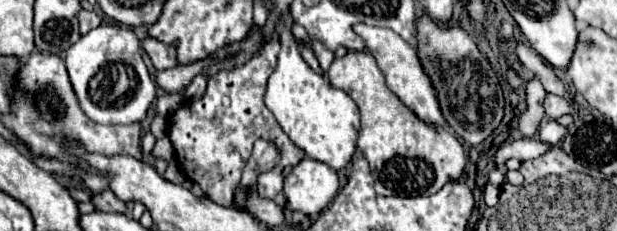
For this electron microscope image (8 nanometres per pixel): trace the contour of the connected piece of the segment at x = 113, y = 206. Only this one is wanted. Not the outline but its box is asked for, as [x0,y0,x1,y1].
[93,191,127,213]

